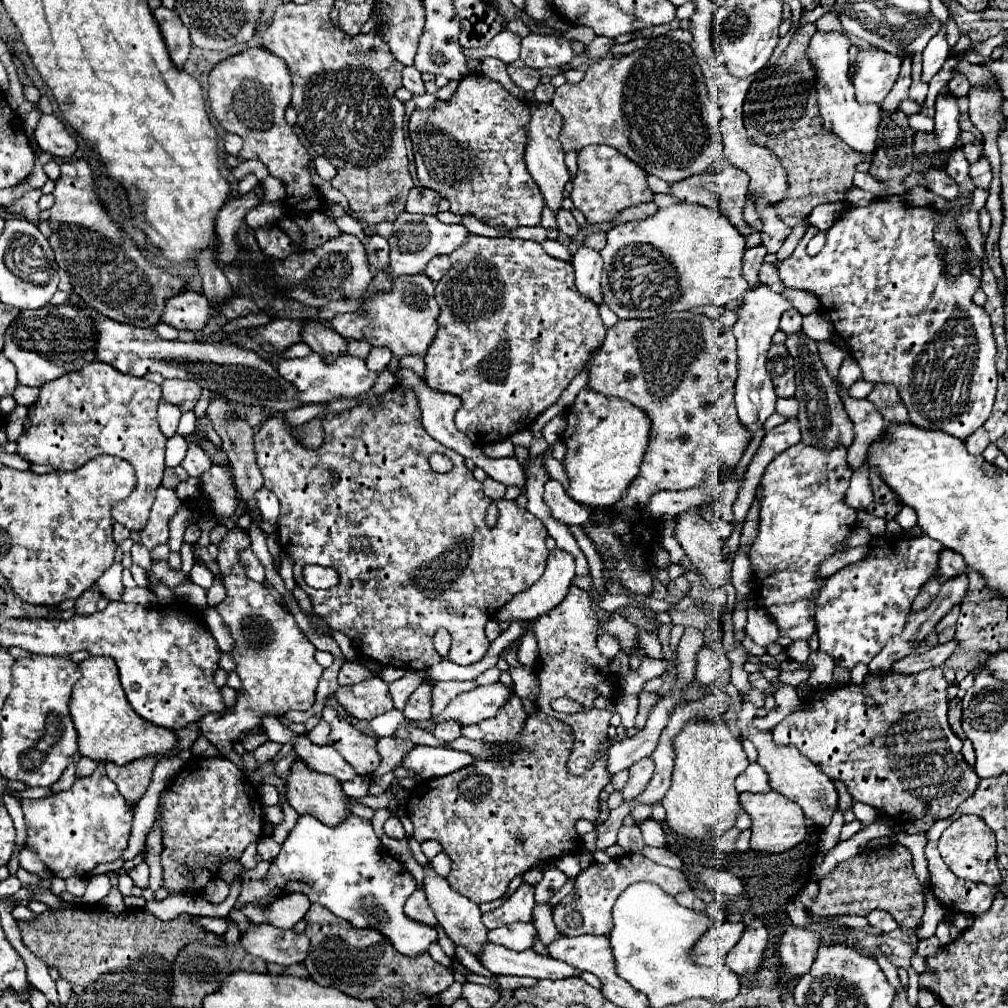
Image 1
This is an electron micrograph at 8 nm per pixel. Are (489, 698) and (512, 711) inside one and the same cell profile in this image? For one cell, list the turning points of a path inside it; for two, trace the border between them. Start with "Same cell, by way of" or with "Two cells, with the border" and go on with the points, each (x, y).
Two cells, with the border (462, 727), (480, 724), (486, 719), (495, 717), (496, 713), (504, 706), (504, 703), (508, 702), (511, 694)

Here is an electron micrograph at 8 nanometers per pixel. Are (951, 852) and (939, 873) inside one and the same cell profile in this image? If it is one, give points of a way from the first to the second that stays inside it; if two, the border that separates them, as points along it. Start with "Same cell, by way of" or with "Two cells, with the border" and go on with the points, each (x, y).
Two cells, with the border (949, 823), (947, 829), (942, 833), (938, 845), (944, 863), (948, 865), (952, 873), (956, 874), (956, 877), (997, 887)

